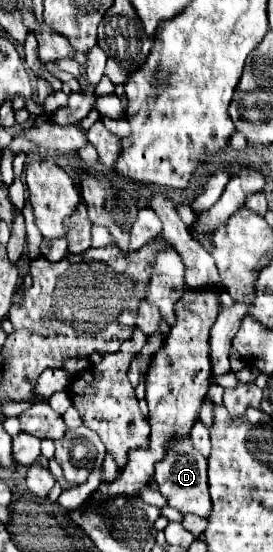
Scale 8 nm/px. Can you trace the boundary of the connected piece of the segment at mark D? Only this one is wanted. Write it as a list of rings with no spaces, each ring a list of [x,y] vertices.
[[[189,436],[169,444],[165,460],[157,462],[155,466],[155,482],[159,484],[159,492],[167,498],[167,504],[179,510],[181,514],[191,512],[203,518],[211,514],[211,498],[207,486],[207,460],[193,450]]]

